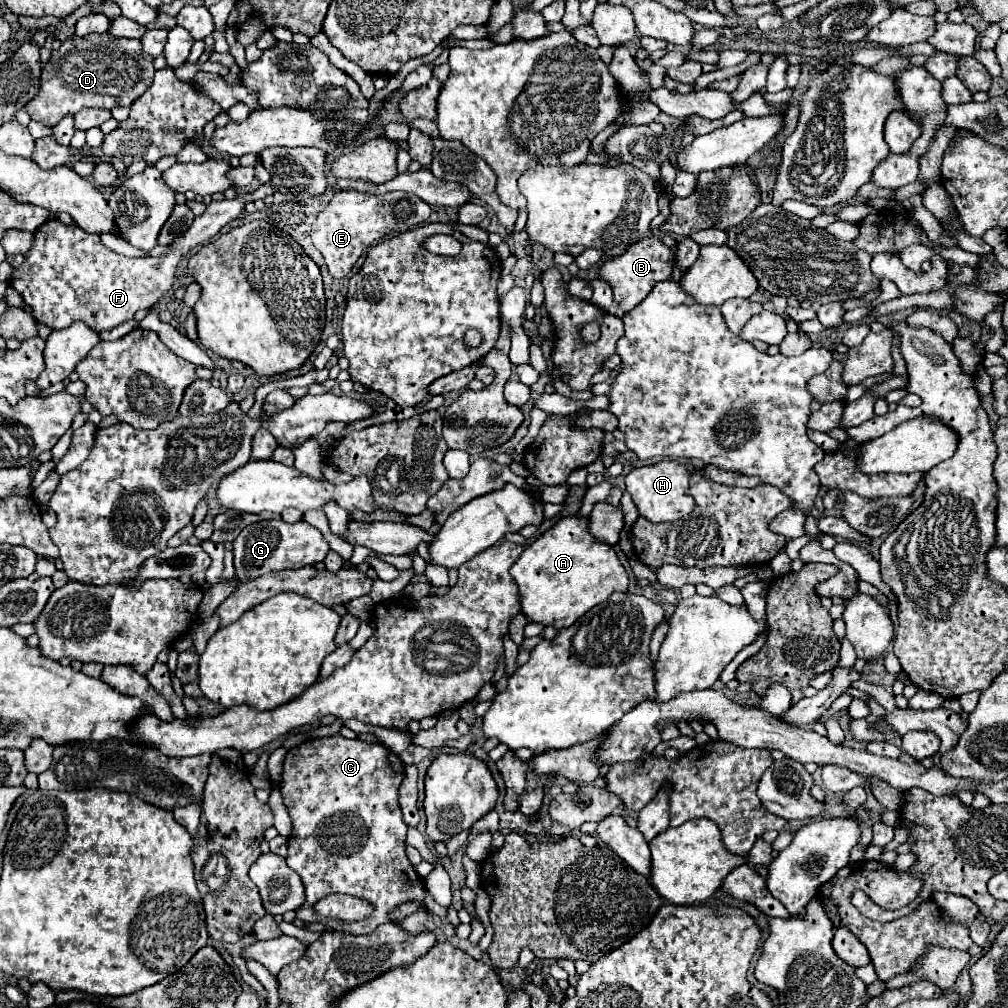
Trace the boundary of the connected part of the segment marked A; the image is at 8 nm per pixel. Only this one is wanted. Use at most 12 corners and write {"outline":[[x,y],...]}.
{"outline":[[565,516],[511,576],[523,614],[569,628],[629,576],[589,516]]}

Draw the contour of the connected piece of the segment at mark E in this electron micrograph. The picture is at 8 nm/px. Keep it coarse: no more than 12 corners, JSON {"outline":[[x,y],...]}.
{"outline":[[341,190],[313,222],[329,274],[427,222],[413,194]]}

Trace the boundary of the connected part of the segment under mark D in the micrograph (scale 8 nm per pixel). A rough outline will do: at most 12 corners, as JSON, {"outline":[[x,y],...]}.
{"outline":[[109,32],[71,36],[27,110],[53,128],[131,106],[153,56]]}

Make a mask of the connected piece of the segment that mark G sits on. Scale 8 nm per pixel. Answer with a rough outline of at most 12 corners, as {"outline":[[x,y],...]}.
{"outline":[[305,520],[257,522],[233,542],[235,576],[315,566],[329,544]]}

